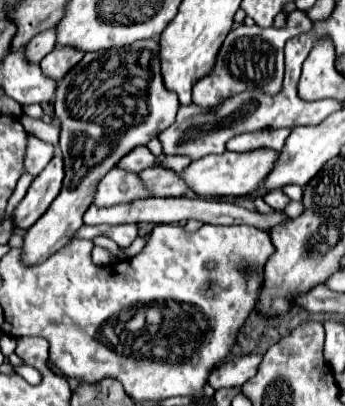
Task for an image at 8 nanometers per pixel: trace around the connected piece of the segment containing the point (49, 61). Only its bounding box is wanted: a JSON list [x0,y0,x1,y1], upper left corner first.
[39,47,83,81]

